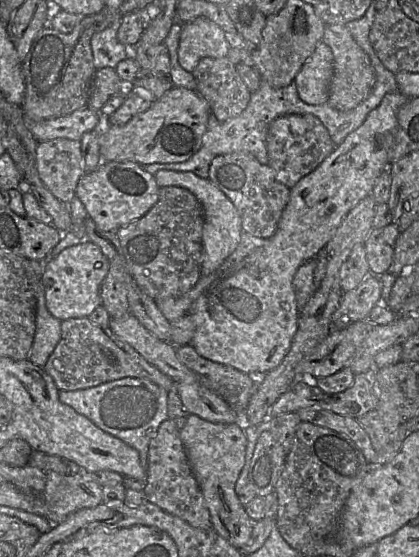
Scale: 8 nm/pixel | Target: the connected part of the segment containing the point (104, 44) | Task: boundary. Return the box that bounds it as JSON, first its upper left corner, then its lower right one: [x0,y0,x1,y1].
[91,18,134,69]

